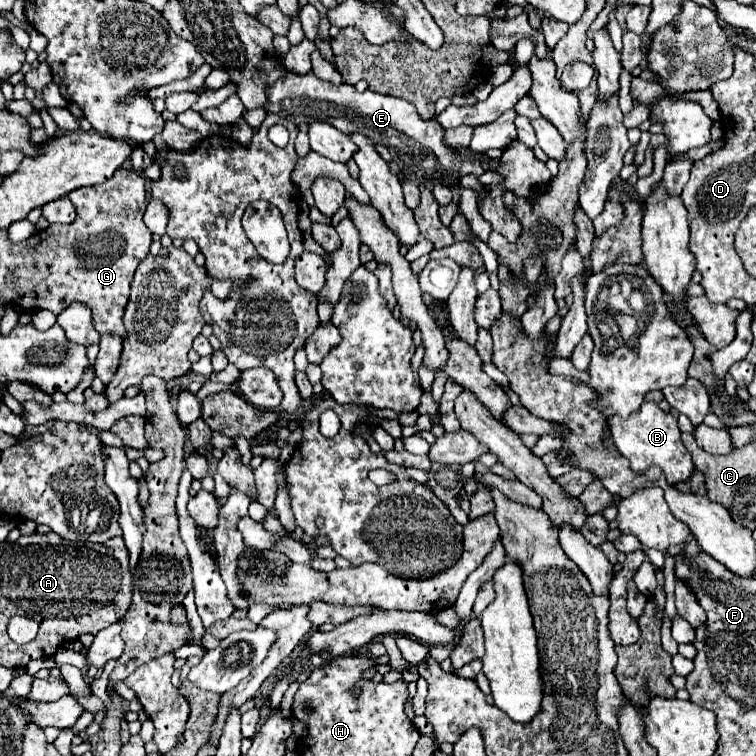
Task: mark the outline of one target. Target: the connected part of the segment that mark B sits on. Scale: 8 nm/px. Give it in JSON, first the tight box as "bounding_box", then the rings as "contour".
{"bounding_box":[607,402,693,484],"contour":[[[643,402],[643,406],[637,412],[633,412],[629,418],[613,414],[611,418],[607,418],[607,426],[611,430],[613,444],[629,460],[633,472],[645,472],[651,464],[655,464],[665,472],[669,484],[677,484],[691,476],[693,462],[691,454],[687,454],[681,442],[677,418],[671,416],[669,412],[663,412],[655,402]]]}

